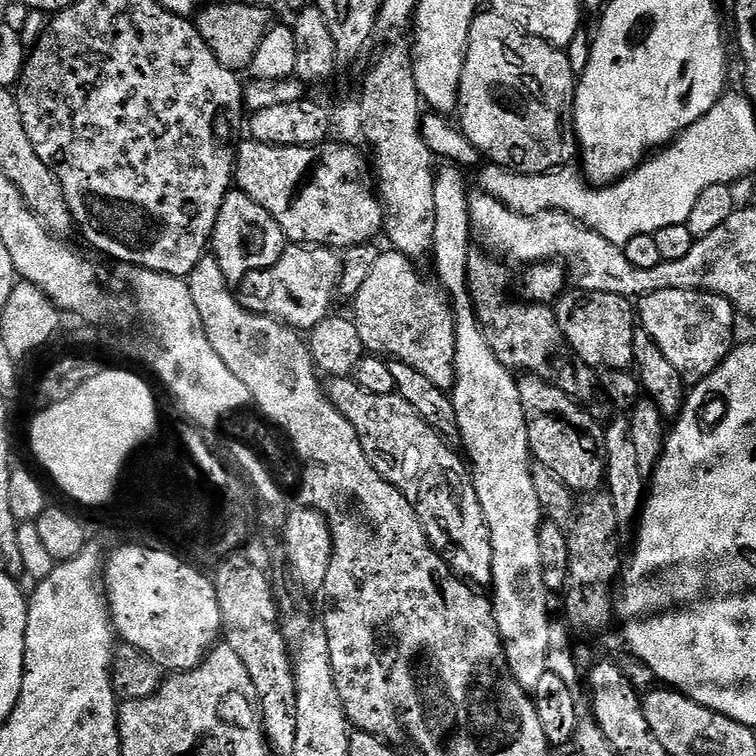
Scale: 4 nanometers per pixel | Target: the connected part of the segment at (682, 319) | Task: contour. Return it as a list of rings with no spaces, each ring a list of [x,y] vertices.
[[[658,290],[638,300],[639,327],[658,342],[658,350],[666,354],[688,386],[706,379],[731,354],[736,314],[729,300],[712,292]]]

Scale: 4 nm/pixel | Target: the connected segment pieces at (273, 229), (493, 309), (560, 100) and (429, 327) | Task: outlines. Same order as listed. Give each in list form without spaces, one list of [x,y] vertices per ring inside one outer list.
[[[229,190],[222,202],[222,210],[218,210],[210,245],[211,255],[216,257],[218,266],[222,266],[222,274],[228,279],[229,285],[239,285],[252,273],[274,266],[274,262],[282,258],[285,247],[282,226],[274,222],[270,210],[262,210],[254,198],[242,191]]]
[[[476,250],[468,257],[468,290],[472,293],[472,307],[484,329],[484,337],[494,350],[498,362],[502,362],[508,369],[520,374],[543,373],[552,355],[560,346],[562,348],[560,324],[556,320],[555,311],[546,304],[519,304],[511,300],[508,297],[509,265],[491,255],[485,255]]]
[[[484,10],[476,15],[474,22],[470,26],[470,38],[466,46],[466,62],[462,66],[462,78],[460,79],[460,103],[458,105],[458,127],[474,146],[478,146],[481,157],[485,161],[497,164],[508,171],[517,173],[521,176],[537,176],[554,172],[558,168],[571,165],[578,152],[578,141],[576,139],[576,86],[578,78],[574,70],[570,70],[570,58],[567,51],[563,48],[556,48],[549,44],[547,40],[531,36],[514,22],[502,18],[497,12]]]
[[[395,250],[381,251],[362,288],[351,301],[351,315],[369,353],[383,354],[393,361],[405,363],[418,370],[419,374],[424,374],[436,387],[448,390],[456,382],[456,321],[452,305],[449,297],[435,283],[427,284],[412,264],[415,263],[411,256],[403,256]]]

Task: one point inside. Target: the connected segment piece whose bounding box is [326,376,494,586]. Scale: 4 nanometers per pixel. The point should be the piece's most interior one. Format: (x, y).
(418, 461)

